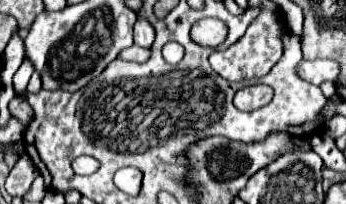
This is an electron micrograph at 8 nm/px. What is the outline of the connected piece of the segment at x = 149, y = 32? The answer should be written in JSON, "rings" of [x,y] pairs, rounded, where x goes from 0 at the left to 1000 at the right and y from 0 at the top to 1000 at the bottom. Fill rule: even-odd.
{"rings":[[[402,93],[390,113],[390,211],[431,240],[442,221],[442,191],[448,191],[448,152],[442,132],[419,103],[419,93]]]}

